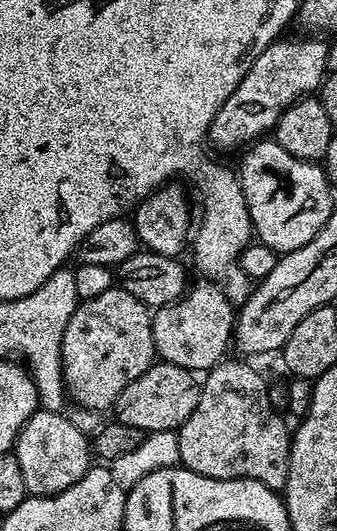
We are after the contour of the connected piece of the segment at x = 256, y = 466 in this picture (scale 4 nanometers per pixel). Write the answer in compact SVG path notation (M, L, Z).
M219 361L207 370L198 395L198 407L178 430L179 464L210 479L254 479L283 490L288 478L290 429L272 410L264 377L244 361Z

